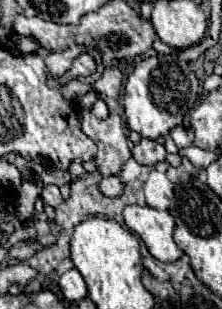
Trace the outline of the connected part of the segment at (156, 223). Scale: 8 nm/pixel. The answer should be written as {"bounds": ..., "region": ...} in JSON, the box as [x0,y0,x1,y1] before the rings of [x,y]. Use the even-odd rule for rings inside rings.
{"bounds":[124,206,182,262],"region":[[[126,206],[124,222],[140,236],[156,260],[176,262],[182,256],[182,250],[172,238],[174,218],[166,210],[156,210],[150,206]]]}

